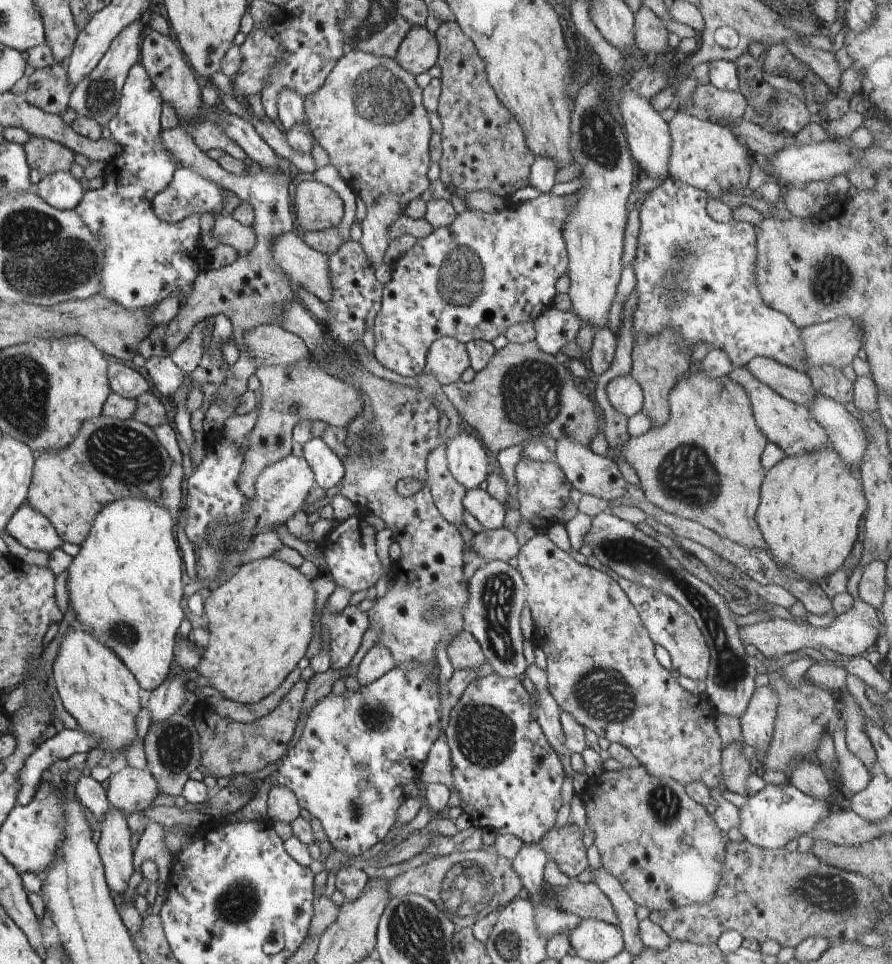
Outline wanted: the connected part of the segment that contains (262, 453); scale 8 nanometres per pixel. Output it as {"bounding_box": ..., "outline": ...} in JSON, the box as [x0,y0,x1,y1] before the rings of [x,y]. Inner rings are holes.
{"bounding_box":[239,364,363,488],"outline":[[[313,364],[260,365],[255,374],[260,381],[262,399],[254,428],[249,432],[249,449],[243,452],[239,478],[244,480],[244,488],[246,474],[258,476],[263,471],[262,468],[278,463],[292,454],[293,429],[300,422],[324,420],[332,428],[347,428],[348,423],[363,412],[363,400],[358,390]]]}

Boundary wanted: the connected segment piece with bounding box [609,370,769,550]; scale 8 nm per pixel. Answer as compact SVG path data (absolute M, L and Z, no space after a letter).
M701 370L697 374L686 376L684 379L680 379L670 391L669 394L669 419L663 427L651 428L647 433L644 433L639 437L630 437L629 440L616 446L616 448L609 447L609 458L616 460L618 458L625 460L628 466L636 472L641 482L641 488L645 492L646 500L652 502L662 511L676 515L683 519L690 519L694 522L700 523L707 529L713 530L716 534L719 534L722 538L731 540L736 544L749 549L757 548L768 550L763 534L757 525L755 516L757 513L758 505L761 499L761 486L766 474L765 468L761 465L761 454L765 449L765 446L769 443L764 433L758 428L756 424L753 408L750 397L747 392L738 383L735 383L729 376L723 376L719 379L708 378Z

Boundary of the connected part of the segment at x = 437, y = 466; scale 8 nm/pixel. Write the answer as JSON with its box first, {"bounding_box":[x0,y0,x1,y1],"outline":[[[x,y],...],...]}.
{"bounding_box":[426,447,466,526],"outline":[[[437,447],[426,458],[426,484],[436,508],[454,526],[462,526],[466,512],[462,499],[466,490],[450,472],[445,447]]]}

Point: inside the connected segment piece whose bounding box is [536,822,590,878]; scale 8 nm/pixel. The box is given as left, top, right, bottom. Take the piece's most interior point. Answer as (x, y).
(563, 845)

